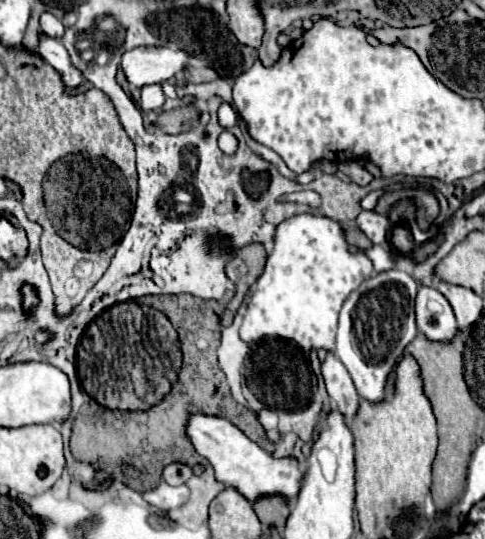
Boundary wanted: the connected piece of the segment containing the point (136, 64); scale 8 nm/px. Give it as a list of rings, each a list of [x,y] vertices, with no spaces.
[[[134,47],[122,55],[122,69],[130,85],[162,83],[184,69],[188,55],[168,47]]]

